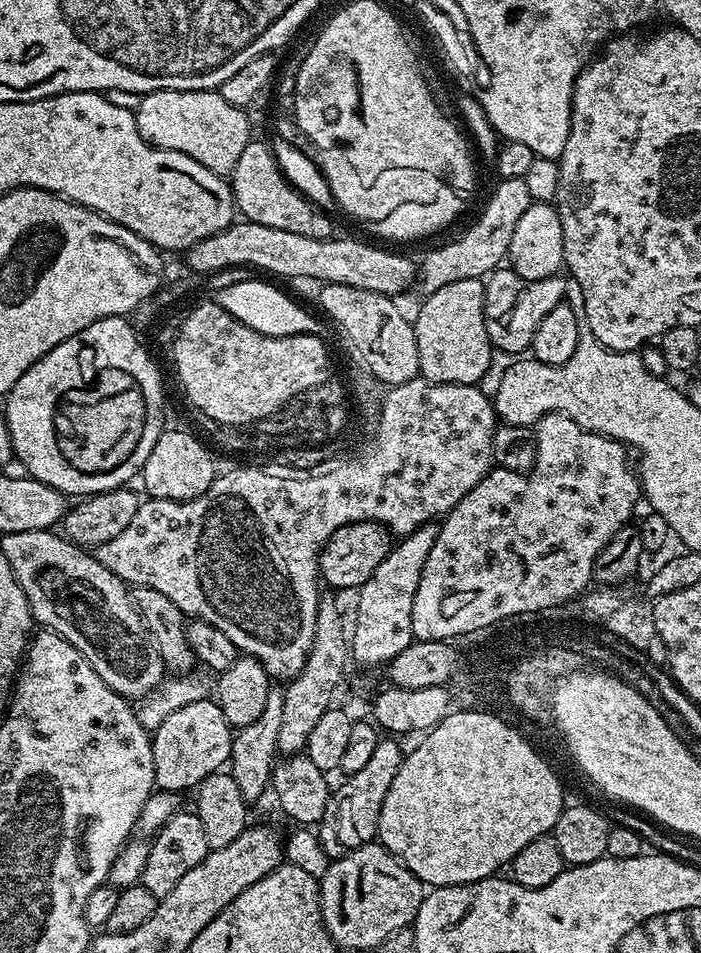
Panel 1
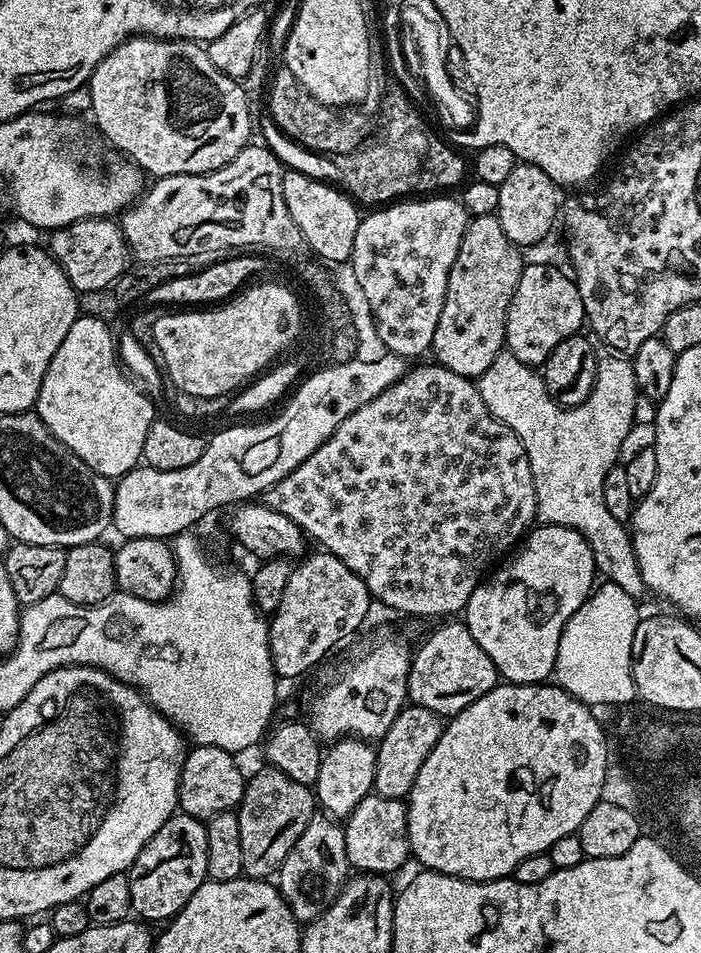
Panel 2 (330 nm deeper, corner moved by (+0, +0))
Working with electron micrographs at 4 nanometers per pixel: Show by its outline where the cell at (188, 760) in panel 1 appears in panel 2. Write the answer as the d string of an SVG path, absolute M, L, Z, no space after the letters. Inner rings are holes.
M201 744L187 749L182 774L178 782L178 808L185 816L192 816L196 820L207 822L211 816L217 816L223 812L230 812L239 809L240 799L244 793L246 783L245 773L240 773L240 768L236 765L237 757L231 752L222 750L218 746L202 746Z

